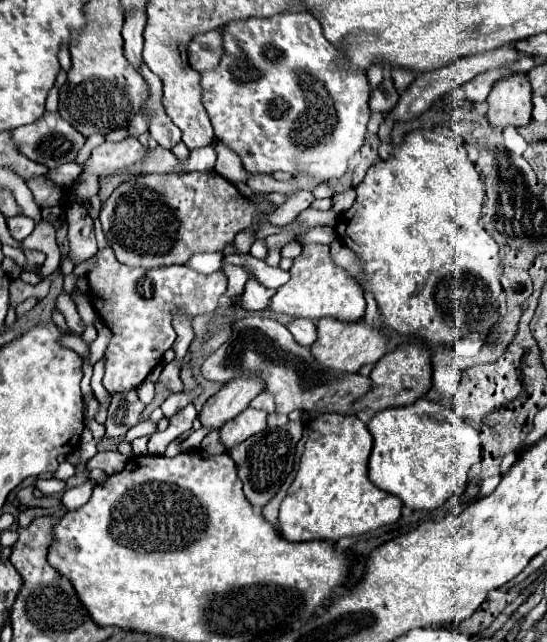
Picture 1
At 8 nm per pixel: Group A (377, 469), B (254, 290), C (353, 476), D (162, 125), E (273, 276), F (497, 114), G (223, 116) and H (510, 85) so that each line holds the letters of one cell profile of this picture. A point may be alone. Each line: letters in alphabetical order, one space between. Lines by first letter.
A
B
C
D
E
F H
G

